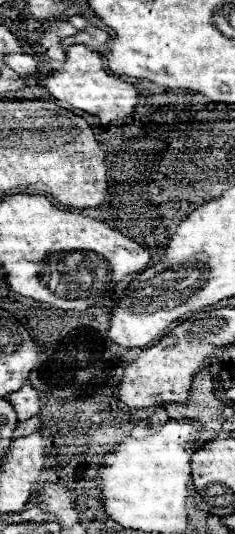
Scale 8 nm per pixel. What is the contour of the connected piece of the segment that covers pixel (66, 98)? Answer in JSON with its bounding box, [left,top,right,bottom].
[39,46,137,126]

